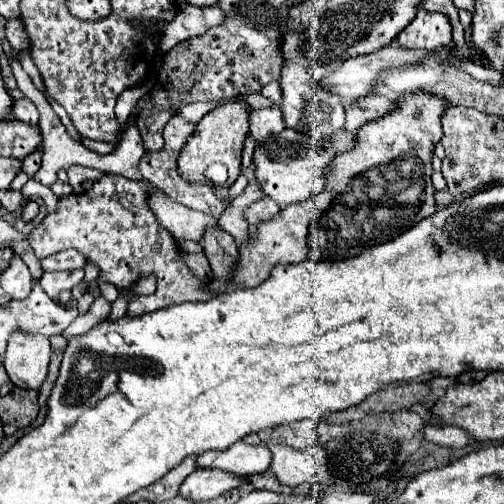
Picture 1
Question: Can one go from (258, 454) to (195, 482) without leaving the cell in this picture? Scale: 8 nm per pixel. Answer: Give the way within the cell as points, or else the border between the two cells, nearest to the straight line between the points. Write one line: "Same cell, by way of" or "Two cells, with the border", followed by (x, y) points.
Two cells, with the border (196, 468), (217, 469), (228, 472), (229, 474), (237, 475), (238, 477), (245, 477)

